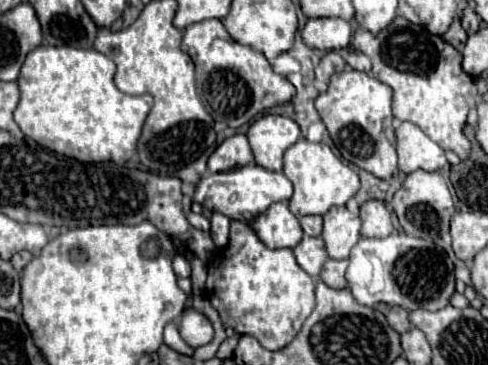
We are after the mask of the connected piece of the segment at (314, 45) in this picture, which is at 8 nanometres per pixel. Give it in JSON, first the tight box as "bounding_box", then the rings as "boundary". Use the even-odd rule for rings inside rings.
{"bounding_box":[301,19,351,51],"boundary":[[[309,19],[301,37],[311,49],[339,51],[351,41],[351,27],[343,19]]]}

